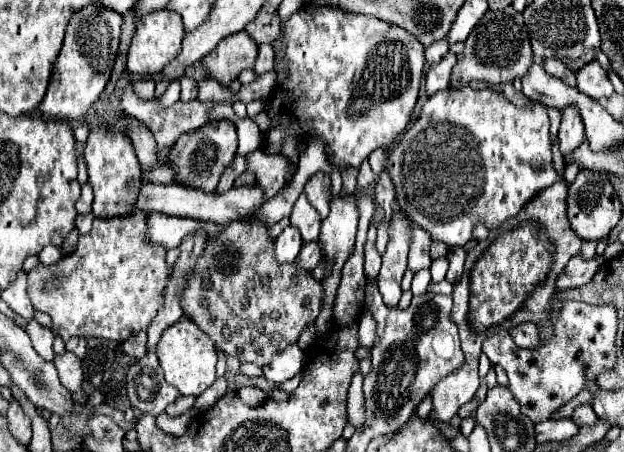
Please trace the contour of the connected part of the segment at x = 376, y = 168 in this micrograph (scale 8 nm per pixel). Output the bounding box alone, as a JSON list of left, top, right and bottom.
[368,149,386,175]

